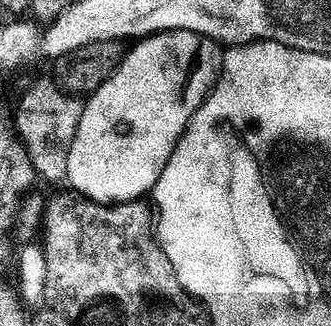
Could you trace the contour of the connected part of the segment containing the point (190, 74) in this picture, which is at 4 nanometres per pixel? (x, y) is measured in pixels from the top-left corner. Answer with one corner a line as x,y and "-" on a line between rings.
172,30
171,32
155,32
153,36
143,36
137,41
135,48
131,47
123,56
122,61
114,68
107,80
100,84
95,92
85,97
80,114
80,122
74,131
74,137
68,150
68,170
66,180
69,187
79,196
87,196
101,204
123,204
126,200
136,200
146,195
153,189
155,182
160,178
176,142
182,137
182,131
188,126
192,114
202,105
206,99
206,93
214,87
216,73
220,68
220,52
214,41
206,39
205,36
189,32
188,30

